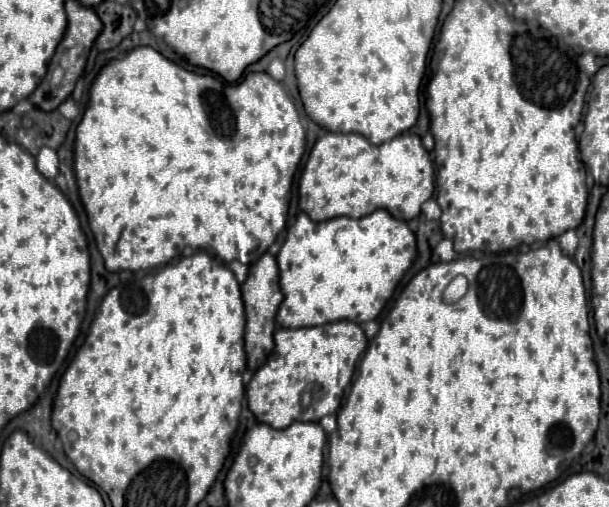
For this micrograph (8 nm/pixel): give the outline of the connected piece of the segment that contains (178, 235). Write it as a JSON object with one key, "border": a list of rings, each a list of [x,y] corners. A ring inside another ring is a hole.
{"border":[[[135,47],[123,59],[111,61],[105,65],[91,85],[89,107],[77,127],[75,141],[75,179],[79,187],[81,201],[85,205],[87,217],[91,215],[91,231],[95,235],[97,247],[105,259],[107,271],[151,271],[159,265],[167,265],[175,257],[183,253],[183,249],[203,249],[225,263],[241,261],[243,265],[255,263],[267,249],[277,241],[277,237],[285,231],[287,211],[291,199],[291,185],[299,161],[305,153],[305,129],[301,125],[299,113],[289,99],[285,87],[275,81],[267,73],[249,73],[241,85],[223,83],[221,77],[213,75],[197,75],[187,71],[173,61],[165,59],[151,47]]]}

